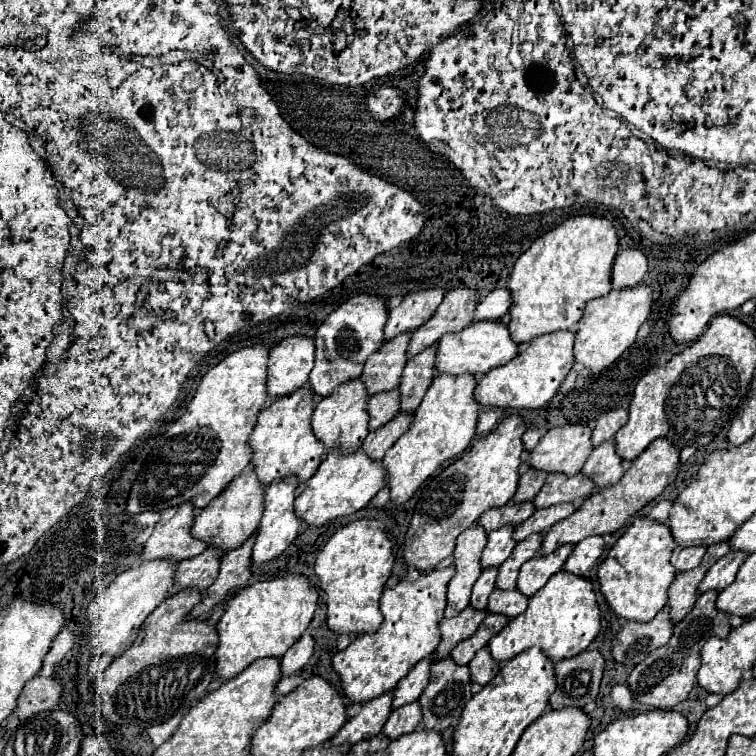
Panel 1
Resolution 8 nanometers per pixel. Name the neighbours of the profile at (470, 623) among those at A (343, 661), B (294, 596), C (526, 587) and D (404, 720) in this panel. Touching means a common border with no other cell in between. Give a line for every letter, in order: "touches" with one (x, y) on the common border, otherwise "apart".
A: touches (440, 635)
B: apart
C: apart
D: apart

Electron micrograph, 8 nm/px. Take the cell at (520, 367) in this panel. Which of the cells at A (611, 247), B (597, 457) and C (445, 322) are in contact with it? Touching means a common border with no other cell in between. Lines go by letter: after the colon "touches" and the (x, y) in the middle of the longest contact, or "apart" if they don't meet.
A: touches (551, 332)
B: apart
C: apart

